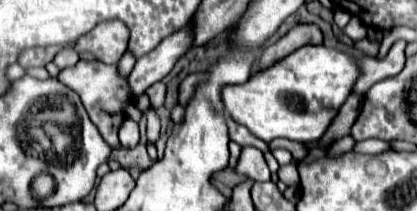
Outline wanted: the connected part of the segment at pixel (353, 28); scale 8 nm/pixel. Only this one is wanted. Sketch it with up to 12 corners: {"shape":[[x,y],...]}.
{"shape":[[357,18],[335,34],[347,34],[351,40],[363,40],[367,26]]}

